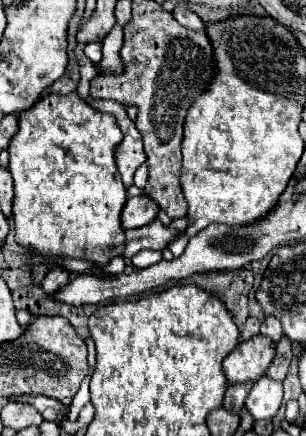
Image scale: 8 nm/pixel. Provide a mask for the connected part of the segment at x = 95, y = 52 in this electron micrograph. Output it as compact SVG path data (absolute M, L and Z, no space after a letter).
M88 43L85 46L84 54L92 60L92 64L94 64L94 66L98 66L98 64L100 64L100 60L102 60L102 44Z

